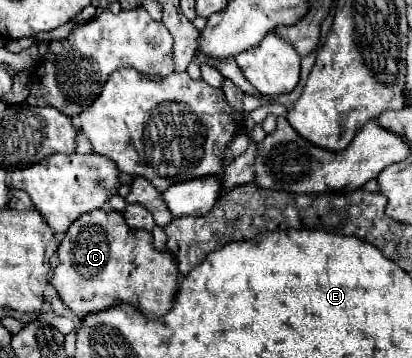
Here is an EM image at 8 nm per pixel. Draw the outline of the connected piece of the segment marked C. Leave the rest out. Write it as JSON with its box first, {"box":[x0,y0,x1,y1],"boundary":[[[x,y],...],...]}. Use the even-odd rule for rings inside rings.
{"box":[51,210,179,318],"boundary":[[[93,210],[83,214],[65,232],[57,256],[61,264],[55,266],[51,284],[63,304],[79,318],[103,312],[121,302],[135,306],[147,318],[159,318],[173,304],[179,280],[175,258],[155,250],[147,230],[131,230],[123,222],[121,212]]]}

